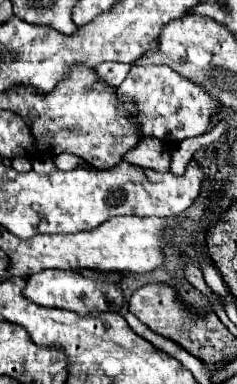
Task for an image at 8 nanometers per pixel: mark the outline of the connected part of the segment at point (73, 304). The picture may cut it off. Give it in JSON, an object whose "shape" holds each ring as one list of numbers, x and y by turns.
{"shape":[[47,269,45,273,37,273,27,279,25,287,25,297,29,297,33,303,43,305,43,307,59,307,59,309,69,309,79,315,97,315,103,311,119,311,123,305,123,295,121,289,115,289,113,285,103,285,101,281,91,281,83,275,75,273,65,273,59,269]]}

